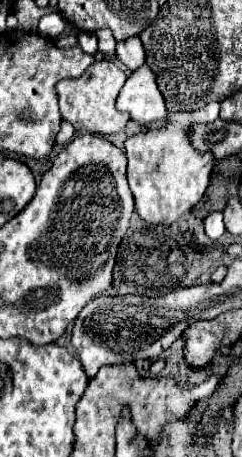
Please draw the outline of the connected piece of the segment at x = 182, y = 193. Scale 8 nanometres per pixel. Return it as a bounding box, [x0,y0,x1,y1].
[125,103,219,225]

